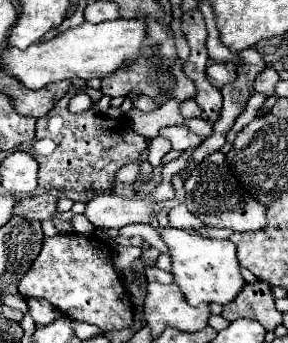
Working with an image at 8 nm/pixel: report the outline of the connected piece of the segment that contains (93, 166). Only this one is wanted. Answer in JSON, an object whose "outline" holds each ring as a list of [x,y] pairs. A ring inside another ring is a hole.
{"outline":[[[74,87],[66,93],[50,113],[40,117],[36,121],[36,134],[32,143],[20,145],[22,151],[36,157],[40,169],[38,169],[38,184],[42,189],[56,191],[76,191],[76,193],[88,193],[88,191],[110,191],[114,173],[126,165],[136,163],[142,155],[142,151],[148,147],[148,141],[134,133],[128,119],[110,119],[100,117],[96,111],[88,109],[80,115],[72,115],[68,111],[68,101],[76,93],[88,93],[92,103],[100,101],[100,91],[92,87]]]}

